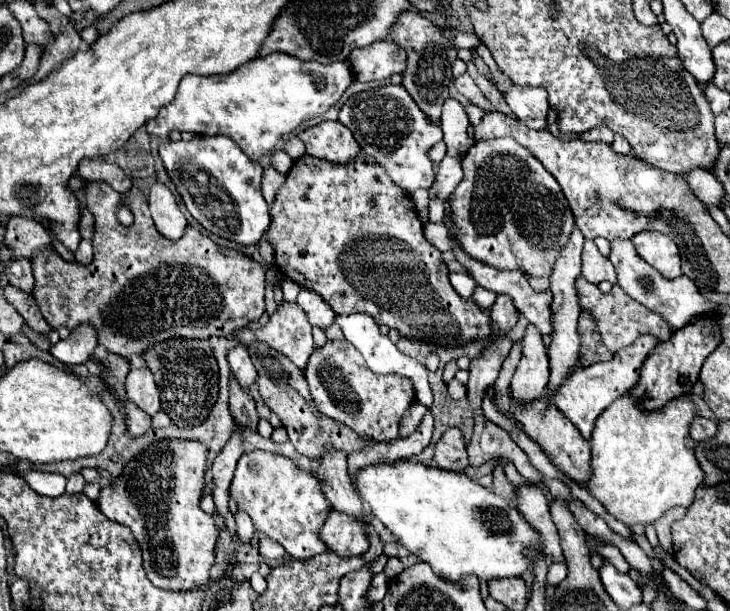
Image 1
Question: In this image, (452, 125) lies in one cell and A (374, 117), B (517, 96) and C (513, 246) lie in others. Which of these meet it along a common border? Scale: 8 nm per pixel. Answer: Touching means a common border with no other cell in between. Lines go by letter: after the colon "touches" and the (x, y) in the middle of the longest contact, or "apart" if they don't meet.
A: touches (442, 131)
B: apart
C: touches (467, 149)

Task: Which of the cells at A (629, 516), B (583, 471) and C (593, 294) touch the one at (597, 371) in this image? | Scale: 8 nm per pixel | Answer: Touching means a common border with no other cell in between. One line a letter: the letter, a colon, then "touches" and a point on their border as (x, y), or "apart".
A: touches (602, 412)
B: touches (572, 423)
C: touches (637, 339)

